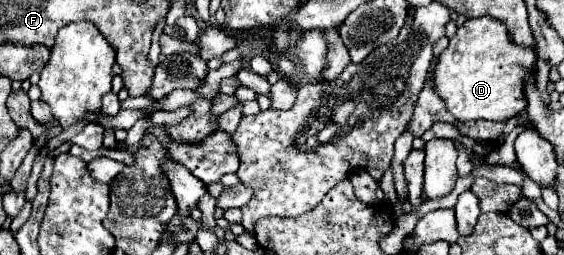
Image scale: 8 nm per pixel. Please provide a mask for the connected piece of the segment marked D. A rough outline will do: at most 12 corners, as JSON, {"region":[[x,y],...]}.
{"region":[[468,18],[432,84],[456,120],[526,108],[536,54],[502,22]]}

